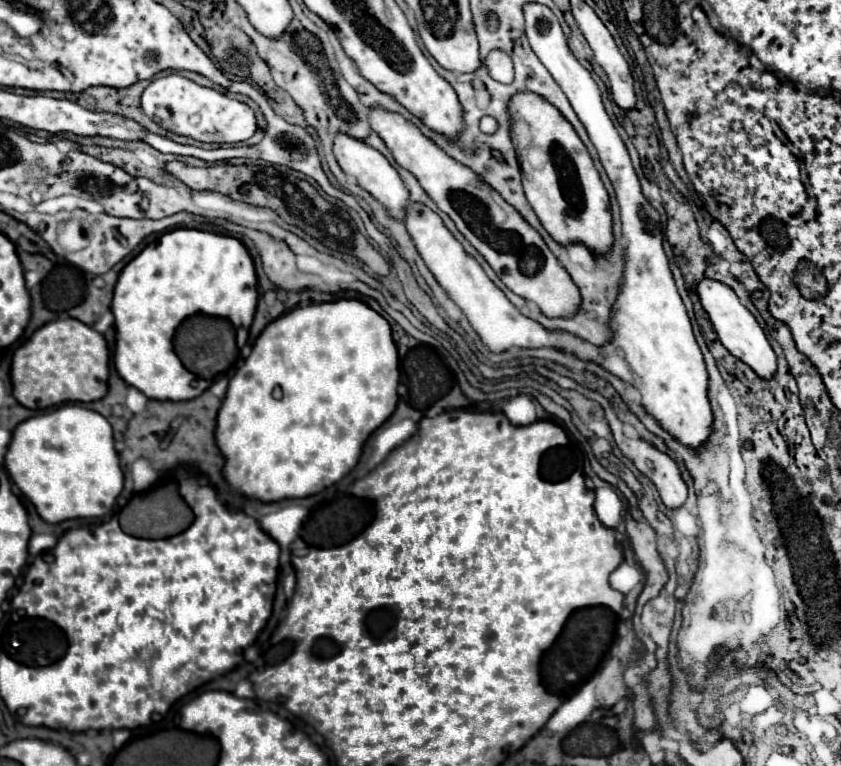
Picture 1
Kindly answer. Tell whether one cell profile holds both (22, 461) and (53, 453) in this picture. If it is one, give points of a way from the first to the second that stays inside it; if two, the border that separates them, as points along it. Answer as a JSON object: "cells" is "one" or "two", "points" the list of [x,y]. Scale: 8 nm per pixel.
{"cells":"one","points":[[22,459]]}

